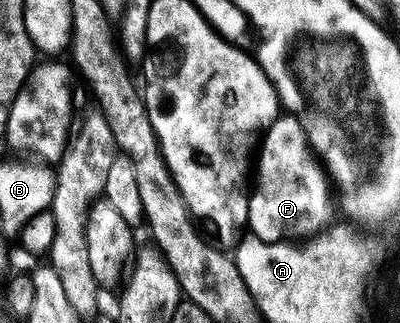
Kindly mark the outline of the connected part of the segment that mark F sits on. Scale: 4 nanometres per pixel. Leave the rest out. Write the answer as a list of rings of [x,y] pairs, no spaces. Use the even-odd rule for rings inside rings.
[[[295,116],[276,118],[257,147],[253,189],[247,200],[246,229],[266,242],[303,240],[320,233],[331,218],[331,194],[322,169],[307,141],[304,123]]]

